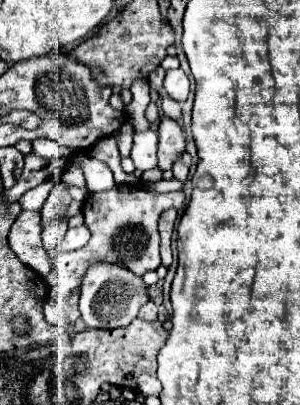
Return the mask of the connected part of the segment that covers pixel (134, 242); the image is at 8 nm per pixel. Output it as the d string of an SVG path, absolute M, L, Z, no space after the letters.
M114 186L106 192L94 192L86 198L82 206L84 222L92 232L90 242L74 252L68 252L52 262L52 274L48 276L50 300L66 302L70 294L80 288L86 270L92 264L106 262L118 264L136 272L136 276L144 276L148 270L156 270L160 266L160 236L158 236L158 218L168 208L182 208L184 192L168 192L158 194L144 186Z

